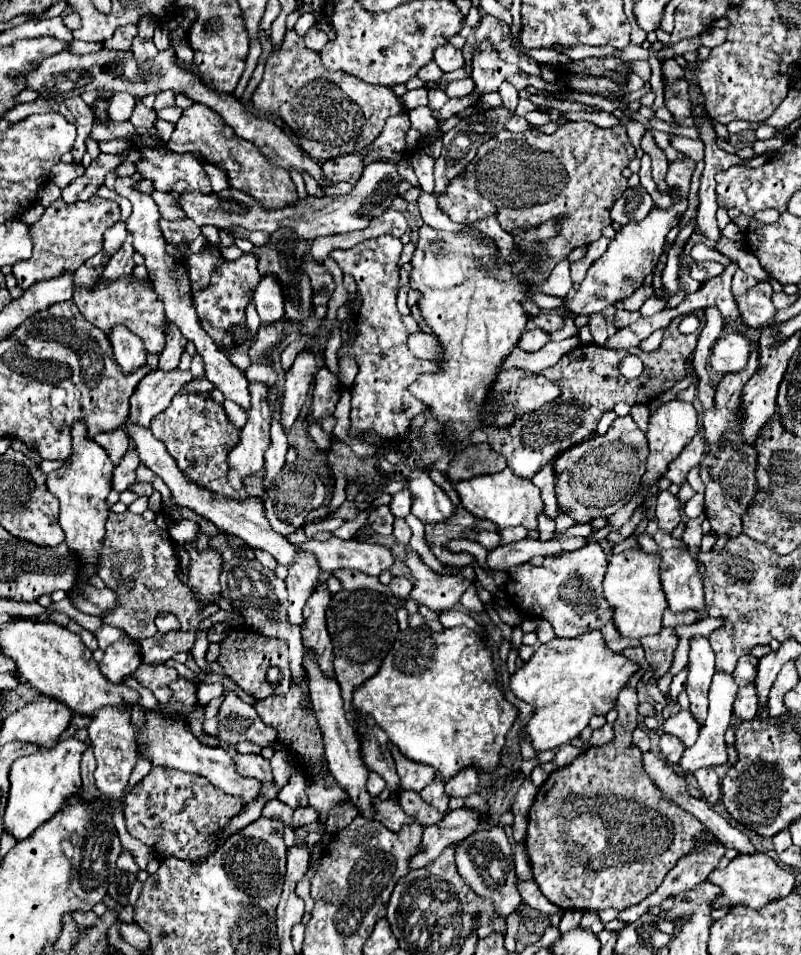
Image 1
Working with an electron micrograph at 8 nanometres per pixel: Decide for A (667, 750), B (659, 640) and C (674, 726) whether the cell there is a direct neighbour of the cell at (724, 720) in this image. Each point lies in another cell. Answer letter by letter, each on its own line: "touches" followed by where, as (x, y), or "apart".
A: touches (681, 756)
B: apart
C: touches (696, 740)

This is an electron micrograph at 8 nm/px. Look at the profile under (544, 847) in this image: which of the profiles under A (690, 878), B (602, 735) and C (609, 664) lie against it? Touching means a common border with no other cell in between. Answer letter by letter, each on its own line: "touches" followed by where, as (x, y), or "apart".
A: touches (667, 873)
B: touches (609, 741)
C: touches (624, 688)

